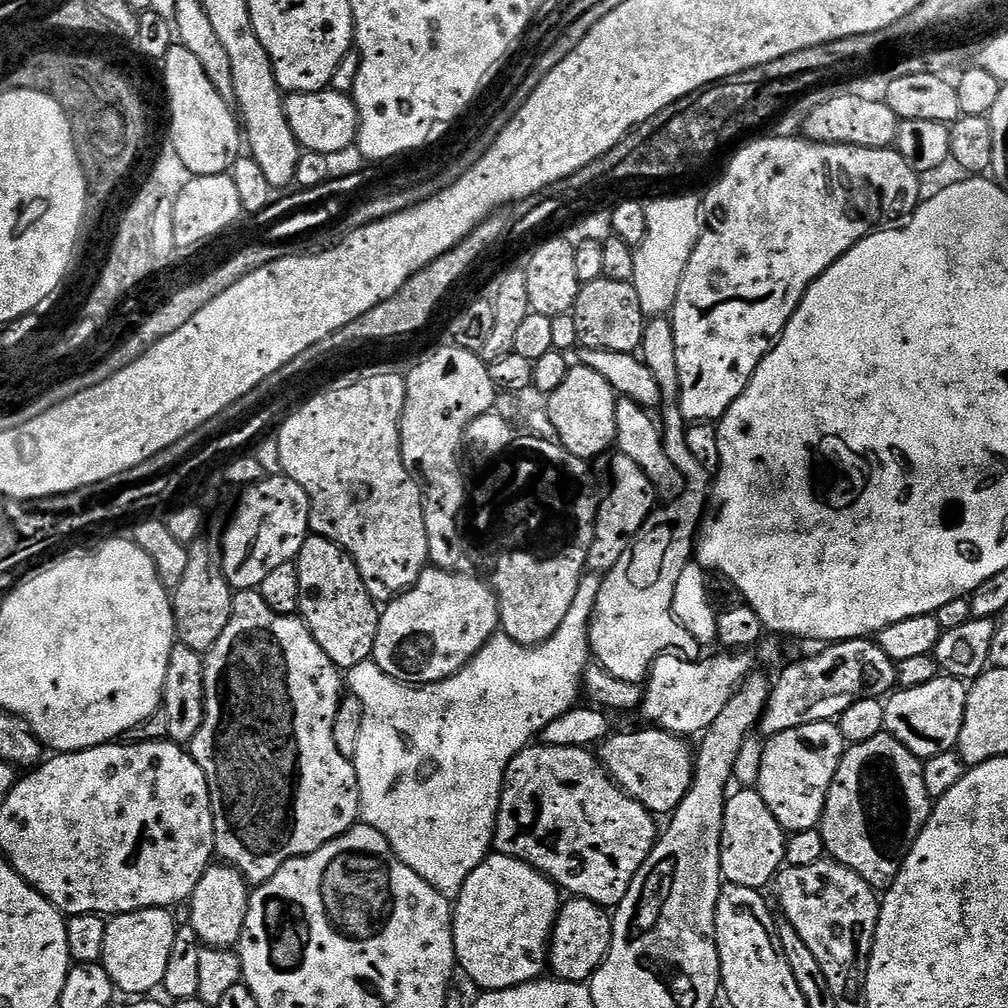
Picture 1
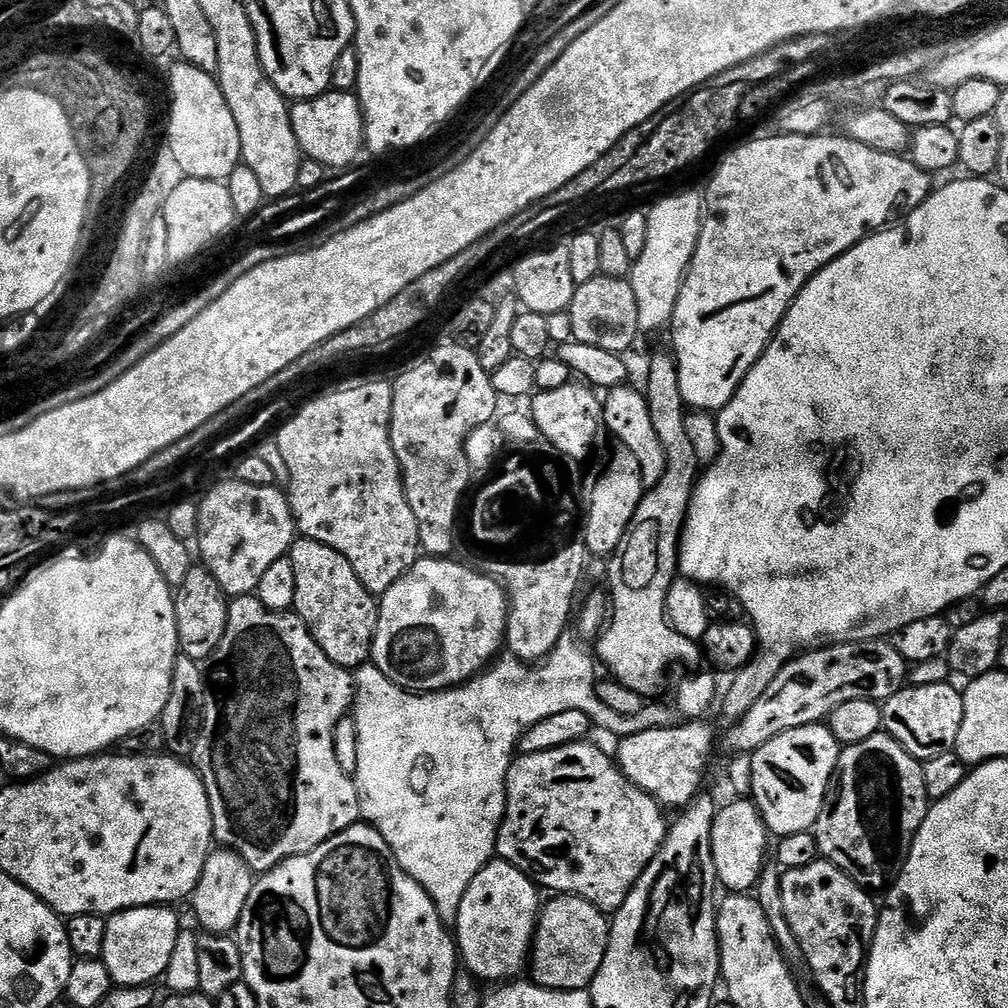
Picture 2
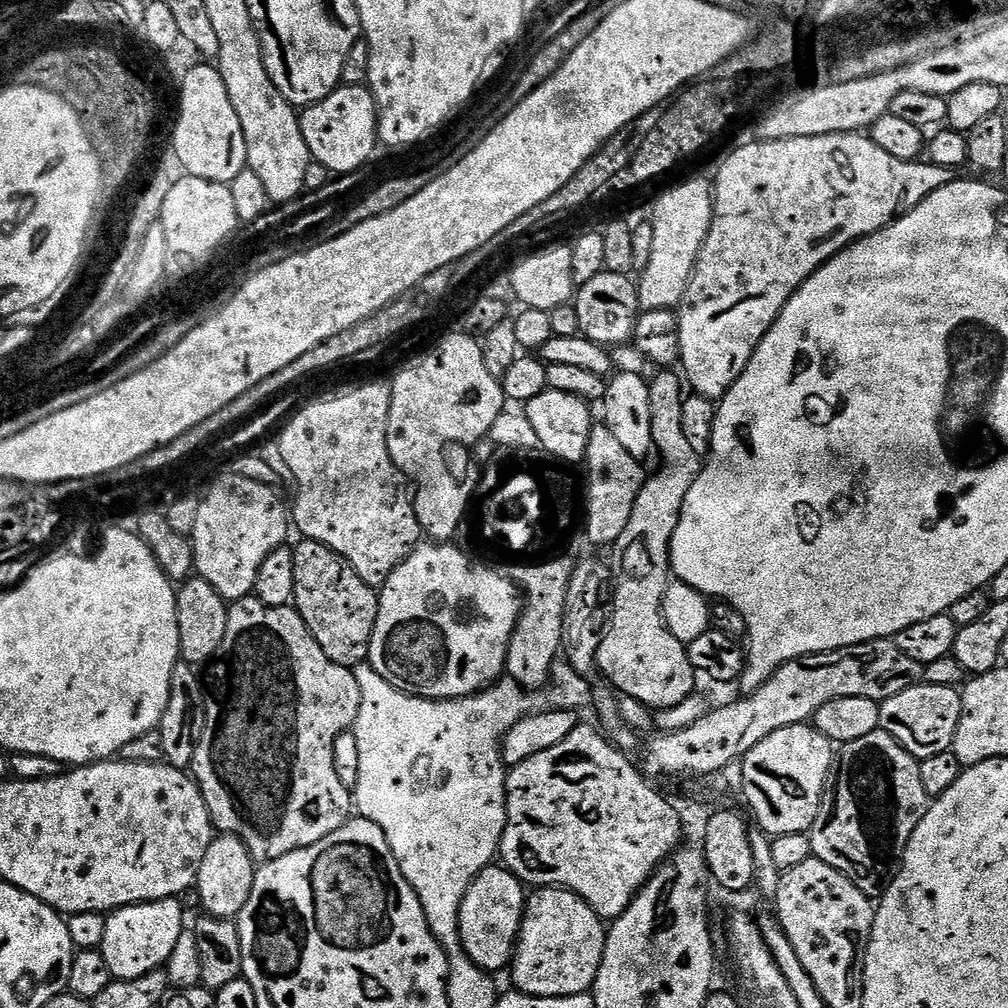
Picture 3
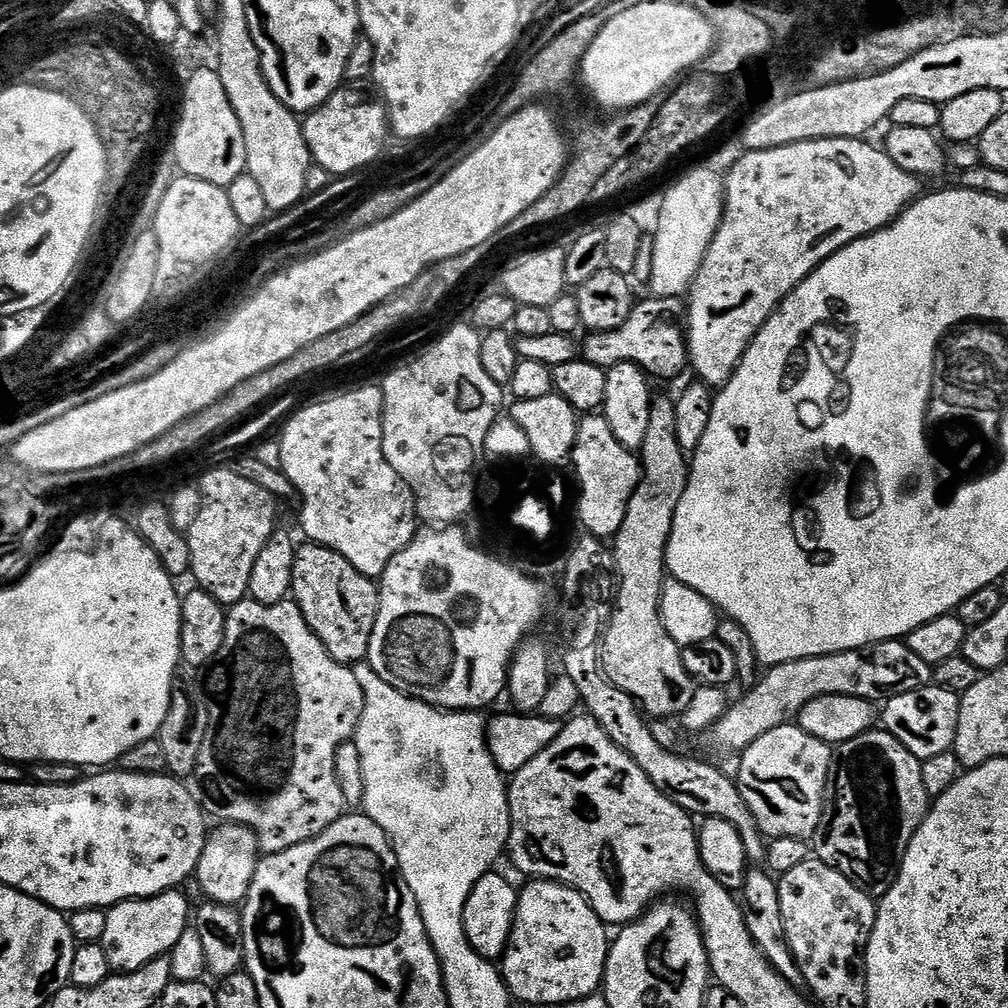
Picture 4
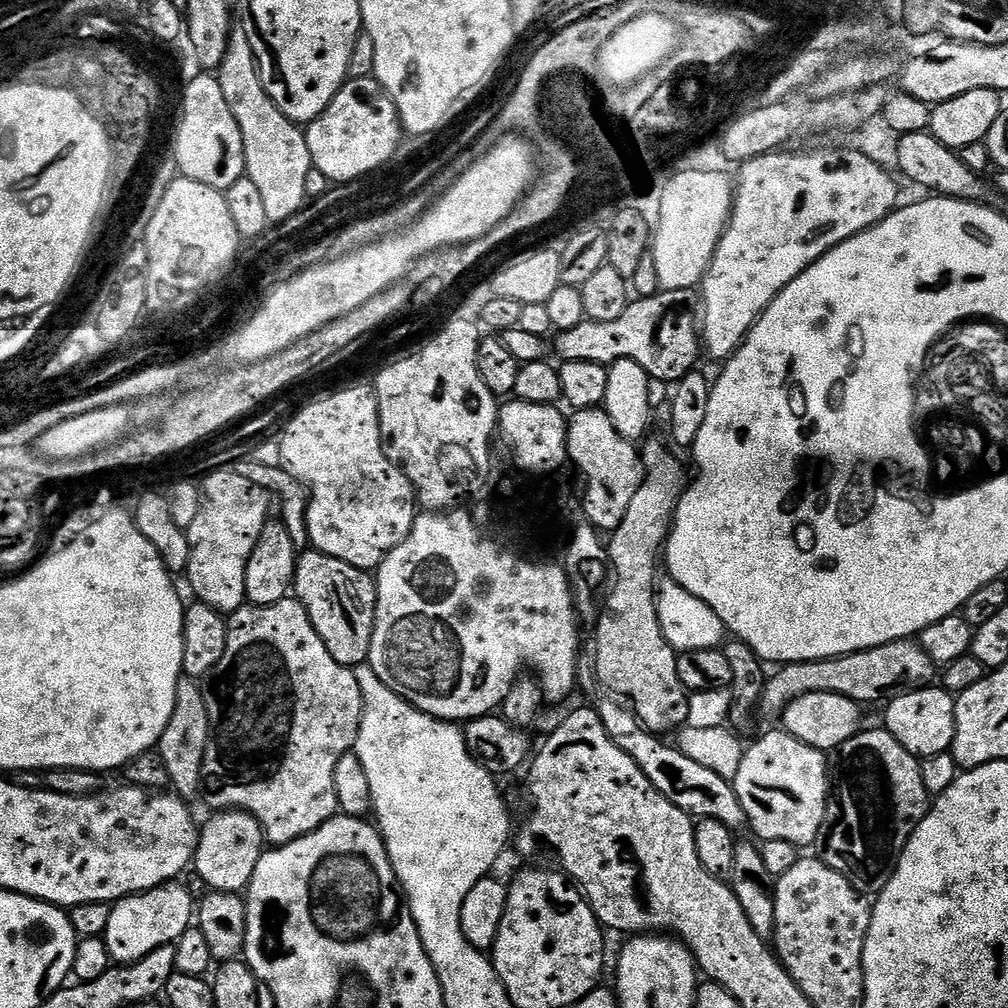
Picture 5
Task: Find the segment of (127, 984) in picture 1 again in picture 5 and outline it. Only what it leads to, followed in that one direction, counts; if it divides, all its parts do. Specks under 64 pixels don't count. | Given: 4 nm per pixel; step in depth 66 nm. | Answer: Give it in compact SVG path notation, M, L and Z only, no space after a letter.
M180 882L159 884L148 892L137 892L112 904L110 923L106 926L103 940L110 950L113 965L136 964L146 954L158 950L158 946L175 944L194 920L194 896Z

